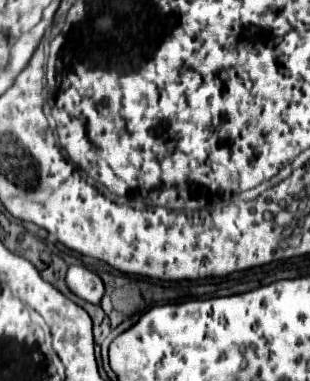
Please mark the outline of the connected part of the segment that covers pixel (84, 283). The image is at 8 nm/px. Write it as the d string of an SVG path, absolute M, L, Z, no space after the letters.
M72 265L68 269L68 275L66 275L66 283L70 287L70 291L90 303L100 303L102 295L104 295L104 283L102 279L88 271L86 267L80 267L80 265Z

